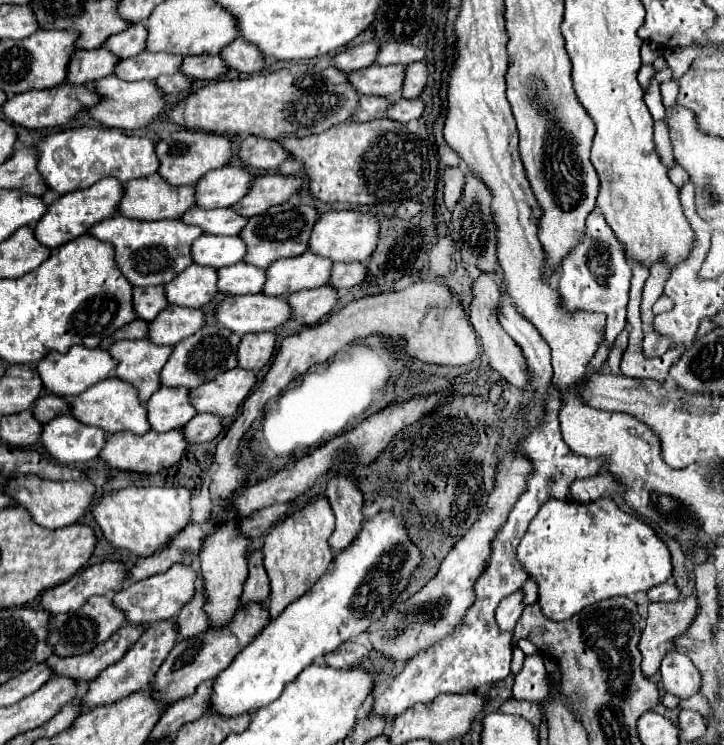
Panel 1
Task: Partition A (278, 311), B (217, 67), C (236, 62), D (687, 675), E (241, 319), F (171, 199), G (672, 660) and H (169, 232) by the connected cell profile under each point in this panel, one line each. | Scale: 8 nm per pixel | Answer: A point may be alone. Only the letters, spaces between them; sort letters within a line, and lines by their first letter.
A E
B
C
D G
F
H

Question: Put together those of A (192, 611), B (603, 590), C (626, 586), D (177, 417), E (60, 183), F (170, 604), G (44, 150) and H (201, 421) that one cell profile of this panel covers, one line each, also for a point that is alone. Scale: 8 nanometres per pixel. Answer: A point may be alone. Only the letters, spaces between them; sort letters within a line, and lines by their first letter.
A
B C
D
E G
F
H

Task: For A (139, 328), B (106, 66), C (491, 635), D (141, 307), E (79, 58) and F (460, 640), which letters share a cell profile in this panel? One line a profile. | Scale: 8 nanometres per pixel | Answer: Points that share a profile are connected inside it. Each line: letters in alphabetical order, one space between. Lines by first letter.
A
B E
C F
D

